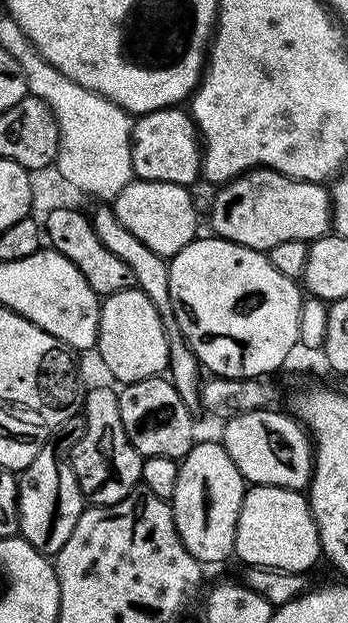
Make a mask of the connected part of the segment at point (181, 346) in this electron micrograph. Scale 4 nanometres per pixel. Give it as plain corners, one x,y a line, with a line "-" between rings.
97,208
101,209
91,213
91,224
95,235
99,235
99,243
103,243
103,247
107,247
107,251
119,255
119,259
123,259
123,263
127,263
127,267
131,267
134,286
141,289
143,295
147,295
147,299
151,299
151,303
155,303
155,311
159,311
159,319
163,323
167,343
169,344
168,380
172,381
175,391
179,391
179,399
183,399
183,403
187,403
189,409
200,410
202,408
203,370
201,361
195,355
195,351
191,351
191,347
185,342
179,323
175,319
175,311
171,303
169,261
164,257
160,257
155,251
151,251
151,247
147,247
147,243
135,239
135,235
131,235
131,231
127,231
127,227
123,227
123,223
119,223
119,219
113,214
112,208

